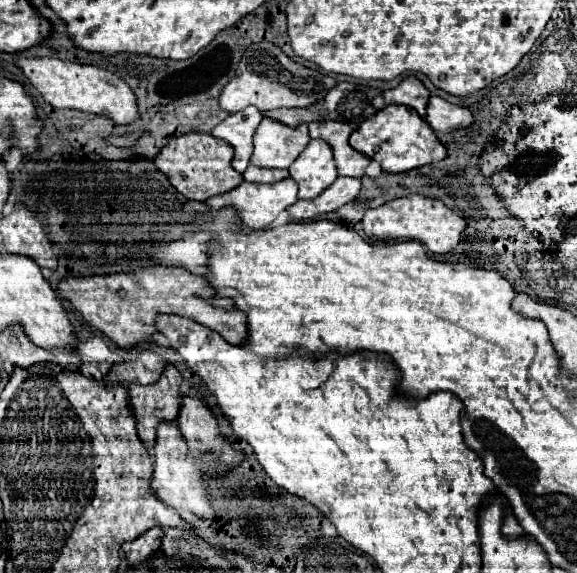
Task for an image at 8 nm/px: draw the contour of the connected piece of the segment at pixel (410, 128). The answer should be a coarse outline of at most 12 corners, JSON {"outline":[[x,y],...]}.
{"outline":[[387,106],[349,144],[385,172],[441,162],[447,148],[413,108]]}

